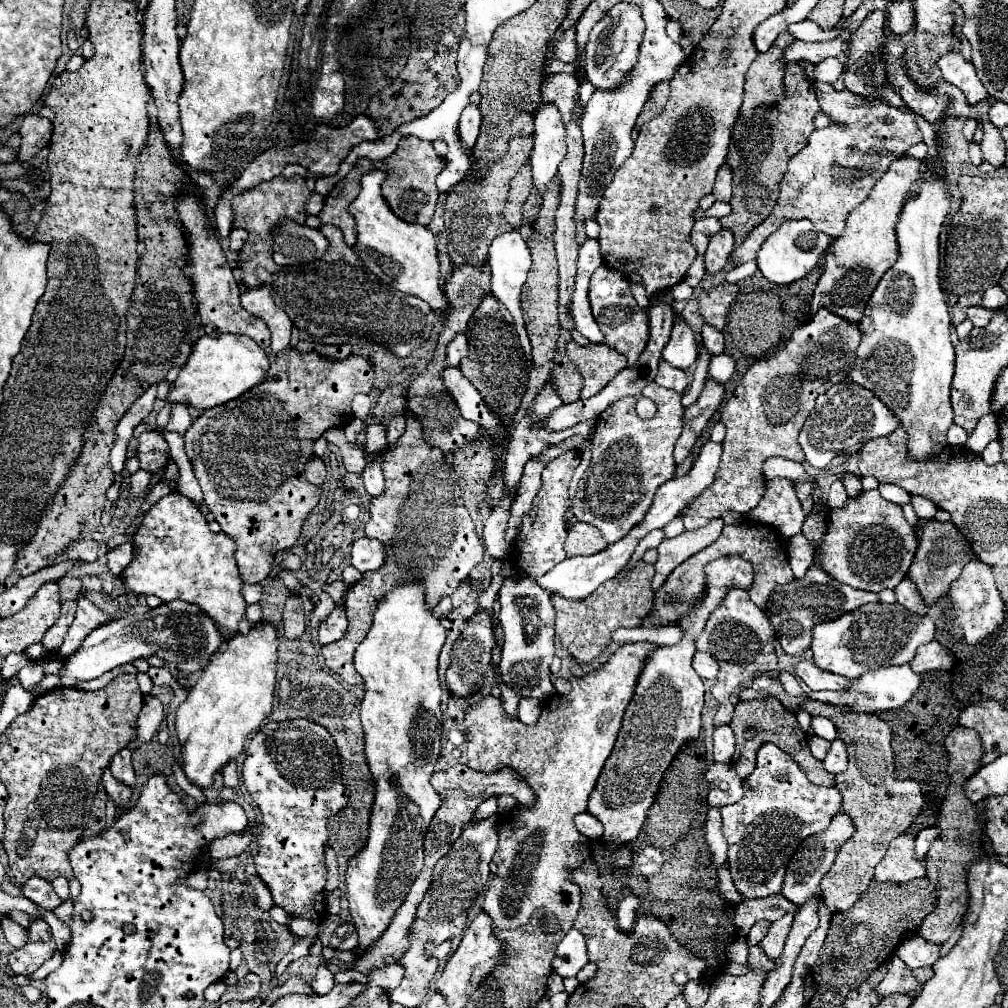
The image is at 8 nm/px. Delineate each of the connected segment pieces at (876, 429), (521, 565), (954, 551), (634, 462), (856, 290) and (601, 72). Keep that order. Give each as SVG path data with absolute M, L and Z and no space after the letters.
M842 381L828 389L826 393L818 395L816 407L812 409L810 417L806 419L798 443L804 451L804 459L816 467L824 469L834 457L852 455L864 447L866 441L876 437L886 437L900 427L900 419L868 389L852 383Z
M566 451L558 459L548 463L544 469L542 487L532 503L530 513L524 517L522 533L518 535L518 539L514 543L514 555L510 557L512 565L520 571L522 577L538 579L540 575L546 575L562 559L566 559L566 553L564 553L564 541L566 541L564 507L568 505L568 485L570 485L572 473L578 465L580 465L580 453Z
M932 519L924 525L920 545L918 545L916 557L910 565L908 577L914 581L926 607L932 607L942 595L948 593L950 583L960 575L964 563L968 563L968 559L972 559L972 557L976 557L976 555L972 555L970 543L964 539L964 535L952 523L940 523L936 519Z
M648 383L642 389L642 395L652 399L658 405L658 413L656 413L654 419L640 419L636 415L636 411L634 411L636 399L634 397L618 399L606 411L600 413L600 419L596 419L594 435L592 435L592 441L590 441L592 443L590 467L586 469L584 477L580 479L578 493L576 493L574 503L572 503L572 511L574 511L576 519L584 521L584 523L592 523L596 529L600 529L606 543L620 541L646 515L646 511L652 505L656 489L662 483L670 481L674 477L674 471L676 471L672 449L674 449L676 439L682 433L682 415L684 415L684 407L680 403L682 393L658 387L656 383Z
M912 157L896 159L882 179L872 187L868 199L846 217L844 233L836 237L826 251L826 265L812 295L810 317L814 317L820 307L824 307L848 323L858 323L862 319L864 303L870 299L876 283L898 259L894 233L896 213L900 213L900 203L904 203L908 187L916 181L916 175L924 165L926 161Z
M634 3L614 5L592 29L592 35L586 47L586 67L584 67L586 79L596 89L604 89L604 91L612 91L620 87L638 61L642 35L644 35L644 19L642 19L640 7Z

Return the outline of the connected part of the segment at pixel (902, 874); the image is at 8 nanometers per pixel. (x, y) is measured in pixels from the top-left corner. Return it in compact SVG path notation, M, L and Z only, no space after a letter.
M908 833L892 839L884 859L876 867L876 881L906 883L918 877L926 877L926 857L918 859L914 847L914 837Z

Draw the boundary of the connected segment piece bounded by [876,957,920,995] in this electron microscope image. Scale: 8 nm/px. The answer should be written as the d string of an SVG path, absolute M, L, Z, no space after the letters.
M892 957L886 967L888 967L888 973L886 973L886 977L880 981L880 985L876 987L878 993L882 993L882 995L908 993L908 991L914 991L914 989L920 987L920 985L916 983L912 971L910 971L898 957Z

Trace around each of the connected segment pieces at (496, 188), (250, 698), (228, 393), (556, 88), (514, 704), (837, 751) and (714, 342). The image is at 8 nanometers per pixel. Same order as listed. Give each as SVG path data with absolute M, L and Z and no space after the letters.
M516 135L514 139L510 139L508 151L498 161L480 159L480 163L472 165L464 175L464 179L458 185L454 185L452 191L448 191L446 205L444 205L444 223L446 223L448 253L452 265L472 263L478 267L480 263L484 263L492 239L498 233L512 231L512 227L502 215L502 209L508 199L510 181L520 171L520 167L528 163L530 153L532 153L532 135L526 137Z
M258 623L246 635L236 633L212 655L198 683L176 711L176 731L182 743L184 773L200 787L212 787L212 777L234 759L250 731L258 729L272 711L276 691L278 635L274 625Z
M204 335L196 341L188 363L180 369L176 383L170 387L170 403L186 403L194 409L210 409L228 403L266 379L270 361L262 347L246 335Z
M556 73L544 79L540 85L540 97L542 103L556 103L560 113L564 115L564 125L568 125L568 119L572 115L574 99L578 93L578 79L572 73Z
M496 679L496 683L498 683L500 691L502 691L502 707L508 711L508 715L518 717L518 701L520 701L520 697L516 695L516 691L506 687L500 679Z
M840 739L832 741L832 747L824 759L824 767L828 773L842 773L848 765L848 755L846 755L846 747L844 743L840 743Z
M702 323L702 339L704 339L704 343L706 343L706 347L712 355L724 351L724 337L716 327L712 327L708 323Z

